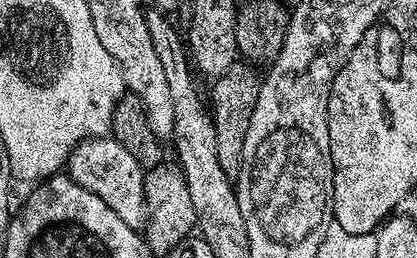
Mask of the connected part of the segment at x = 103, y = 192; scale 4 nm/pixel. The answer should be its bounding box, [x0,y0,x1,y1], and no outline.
[66,137,148,229]

